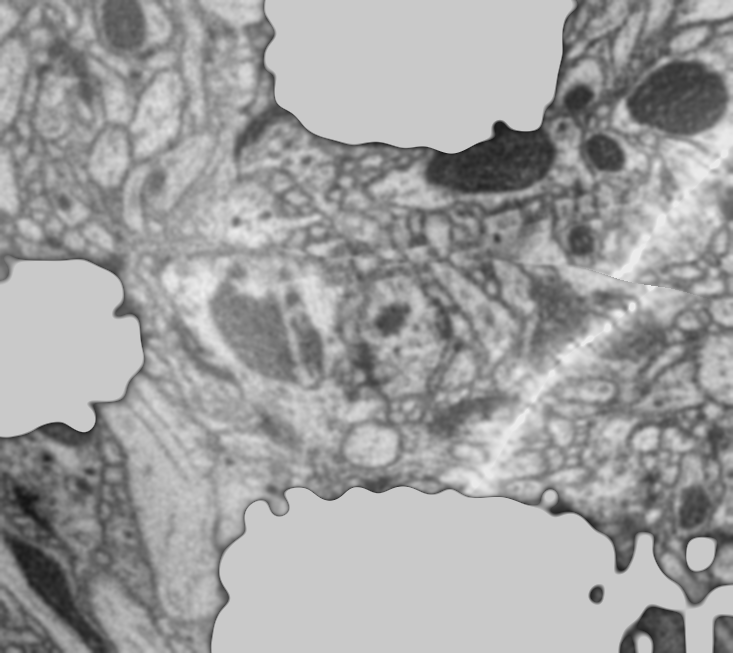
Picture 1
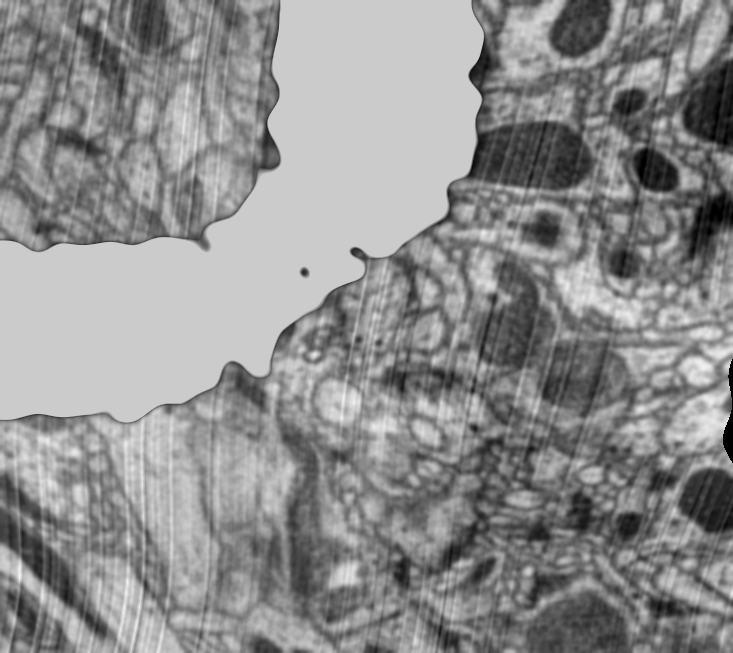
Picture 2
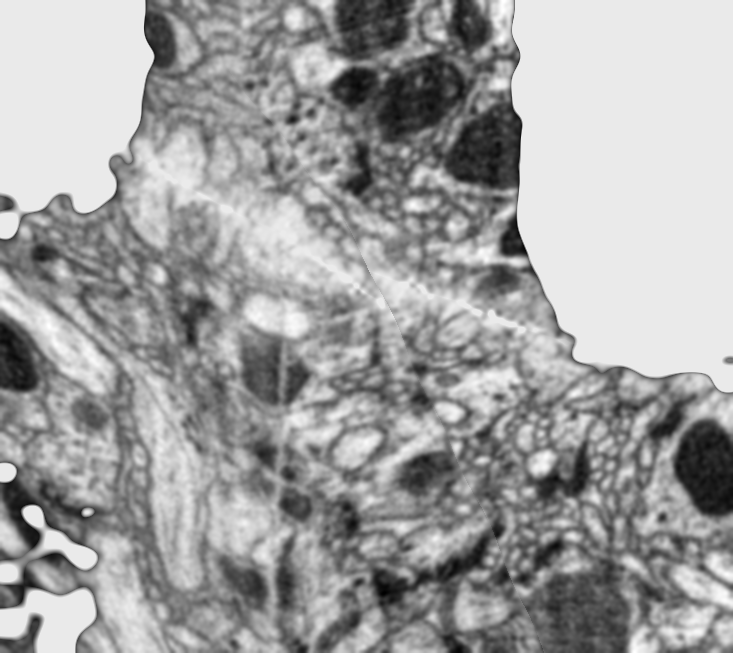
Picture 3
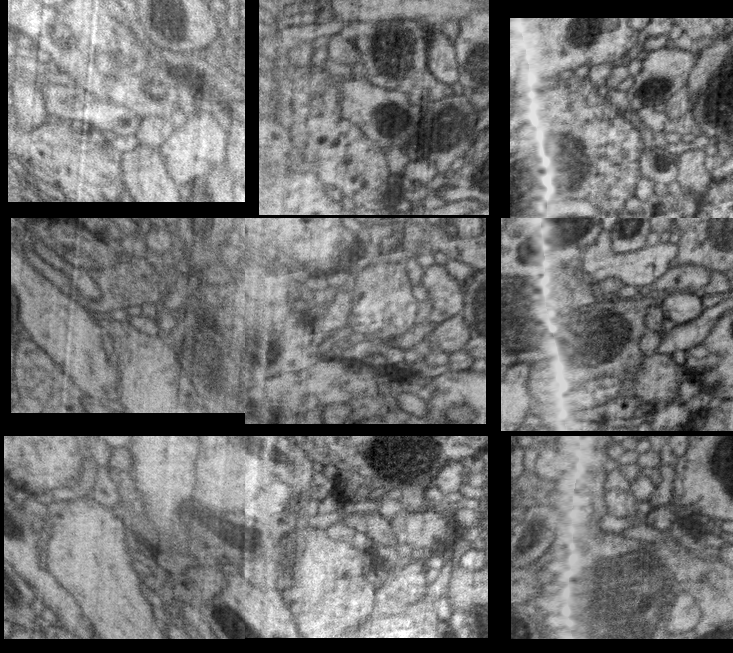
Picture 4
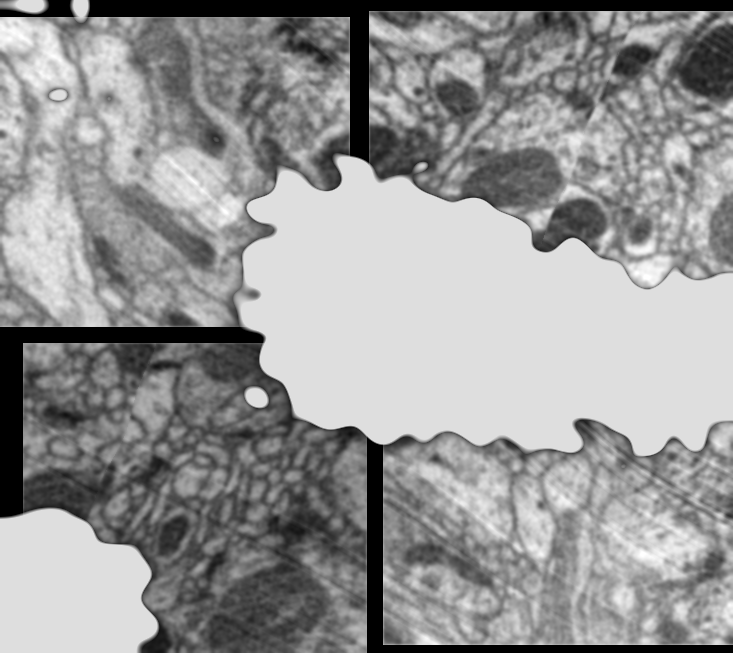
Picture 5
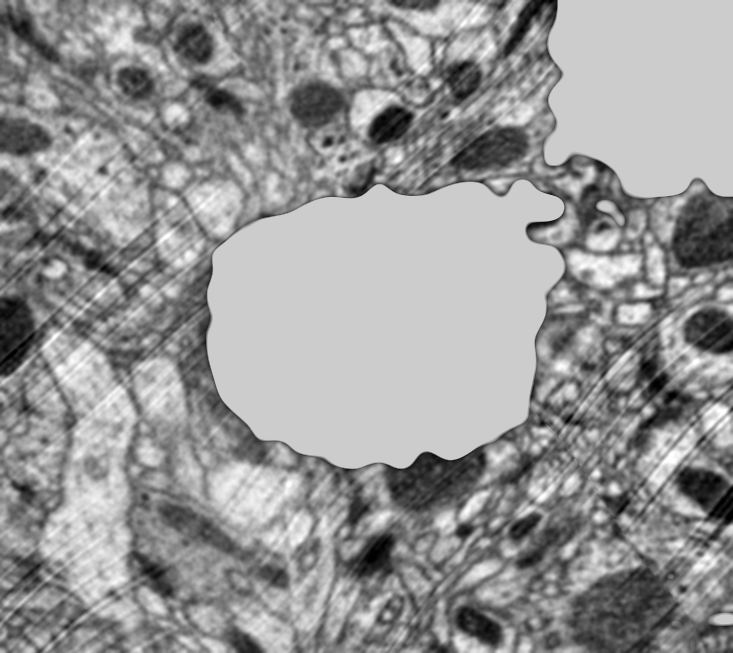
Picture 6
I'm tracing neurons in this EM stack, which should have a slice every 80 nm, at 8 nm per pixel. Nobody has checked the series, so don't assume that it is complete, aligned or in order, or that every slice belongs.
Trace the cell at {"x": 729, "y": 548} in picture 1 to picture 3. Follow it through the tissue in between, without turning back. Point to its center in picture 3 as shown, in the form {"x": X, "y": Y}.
{"x": 698, "y": 585}

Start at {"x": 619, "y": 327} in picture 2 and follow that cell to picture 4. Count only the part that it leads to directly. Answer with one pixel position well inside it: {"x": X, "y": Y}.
{"x": 643, "y": 269}

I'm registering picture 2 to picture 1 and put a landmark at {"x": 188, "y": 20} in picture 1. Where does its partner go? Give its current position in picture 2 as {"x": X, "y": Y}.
{"x": 203, "y": 12}

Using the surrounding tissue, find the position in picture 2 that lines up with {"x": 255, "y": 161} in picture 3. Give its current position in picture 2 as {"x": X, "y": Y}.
{"x": 251, "y": 137}

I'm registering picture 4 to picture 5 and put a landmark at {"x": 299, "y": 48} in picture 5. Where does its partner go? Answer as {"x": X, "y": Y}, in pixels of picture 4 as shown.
{"x": 323, "y": 358}

